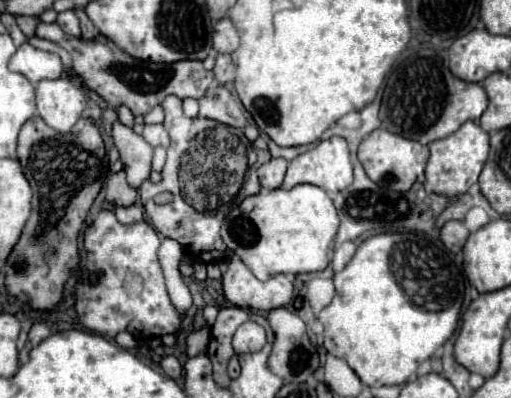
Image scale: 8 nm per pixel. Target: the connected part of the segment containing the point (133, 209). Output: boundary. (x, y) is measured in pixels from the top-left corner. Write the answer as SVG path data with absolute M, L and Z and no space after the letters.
M133 204L133 206L127 206L127 208L123 208L123 206L119 206L119 208L115 208L115 216L117 216L117 220L121 222L121 224L135 224L135 222L141 222L143 220L143 208L139 206L139 204Z

